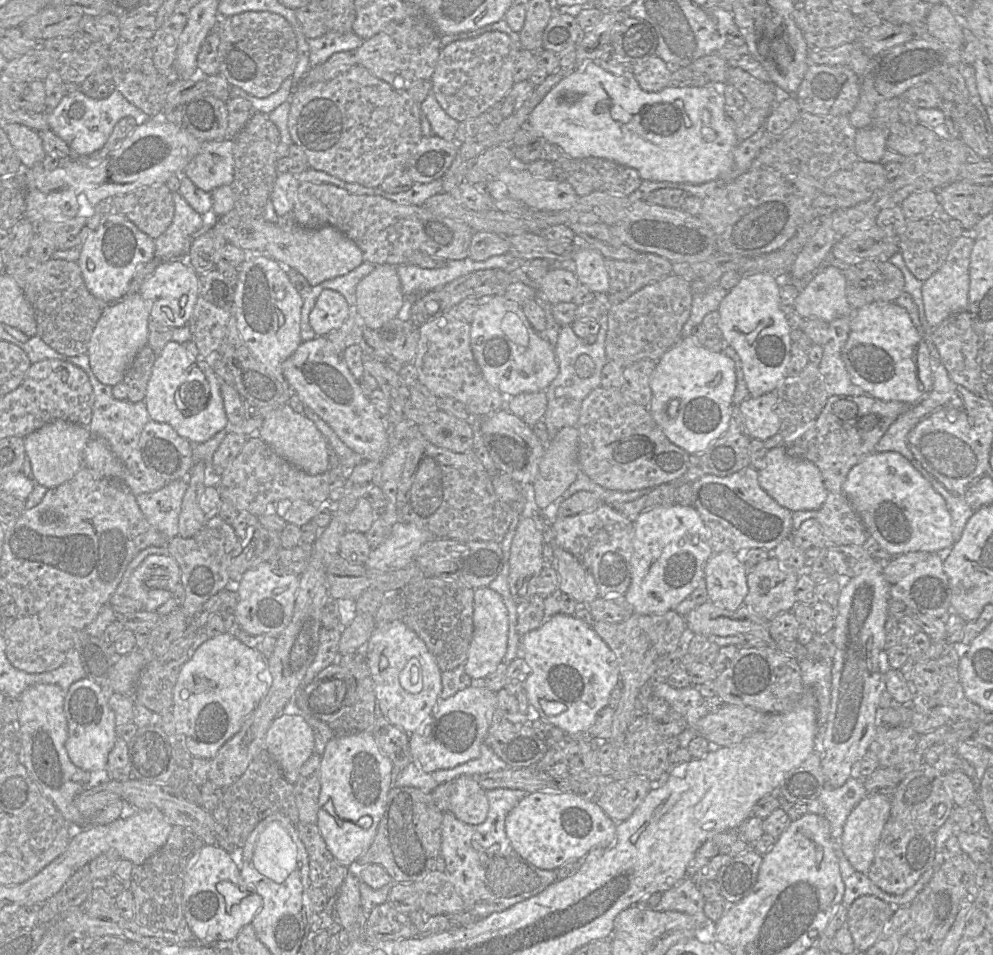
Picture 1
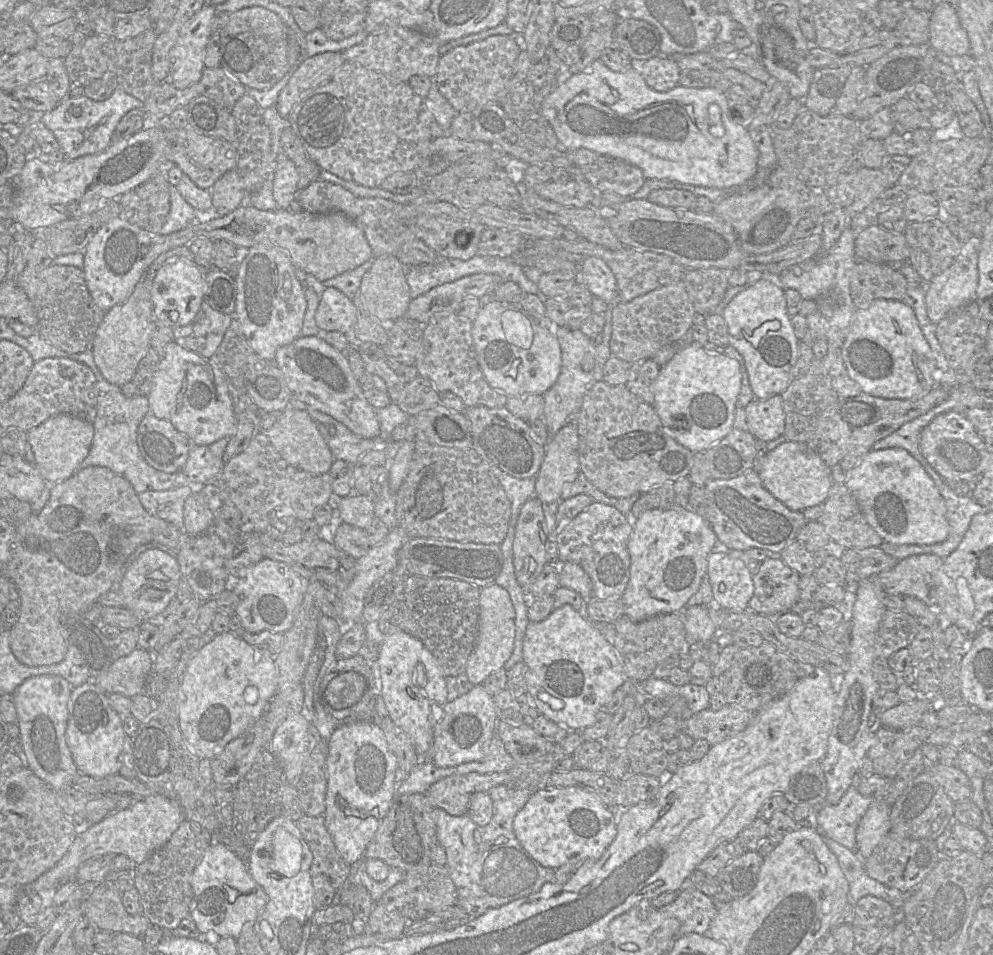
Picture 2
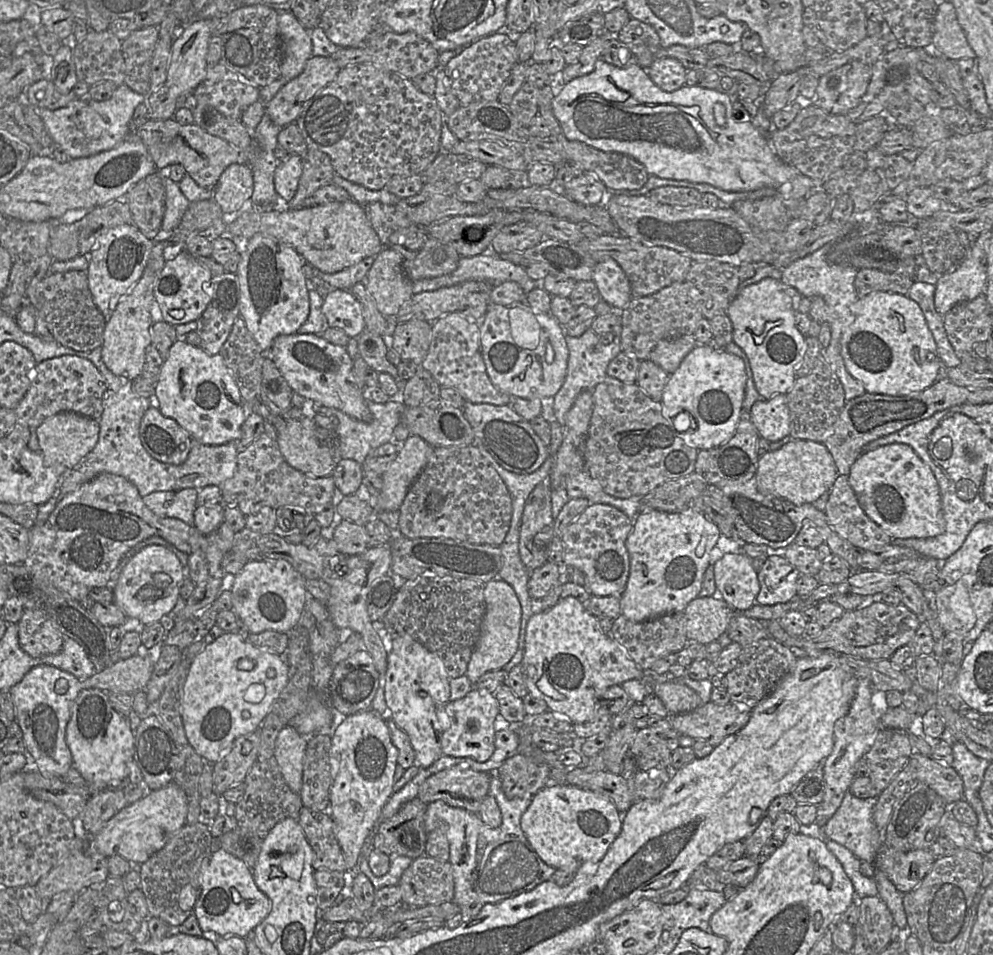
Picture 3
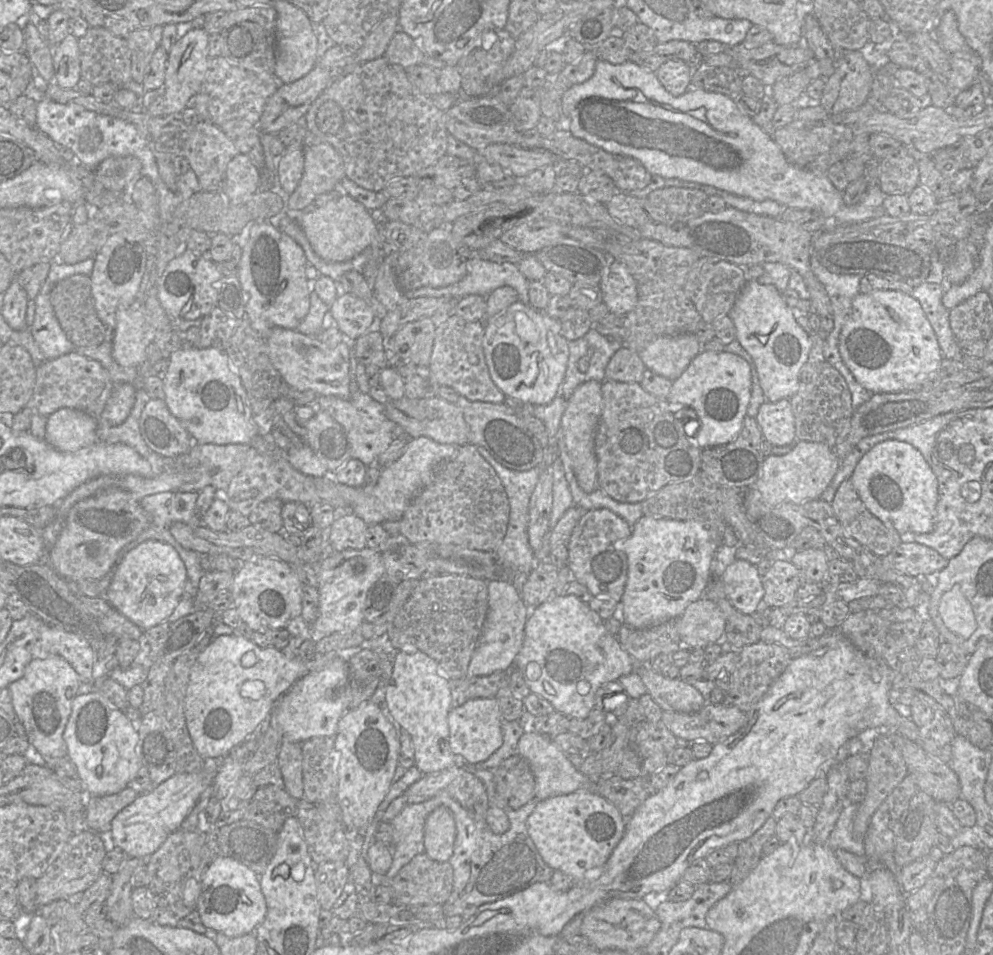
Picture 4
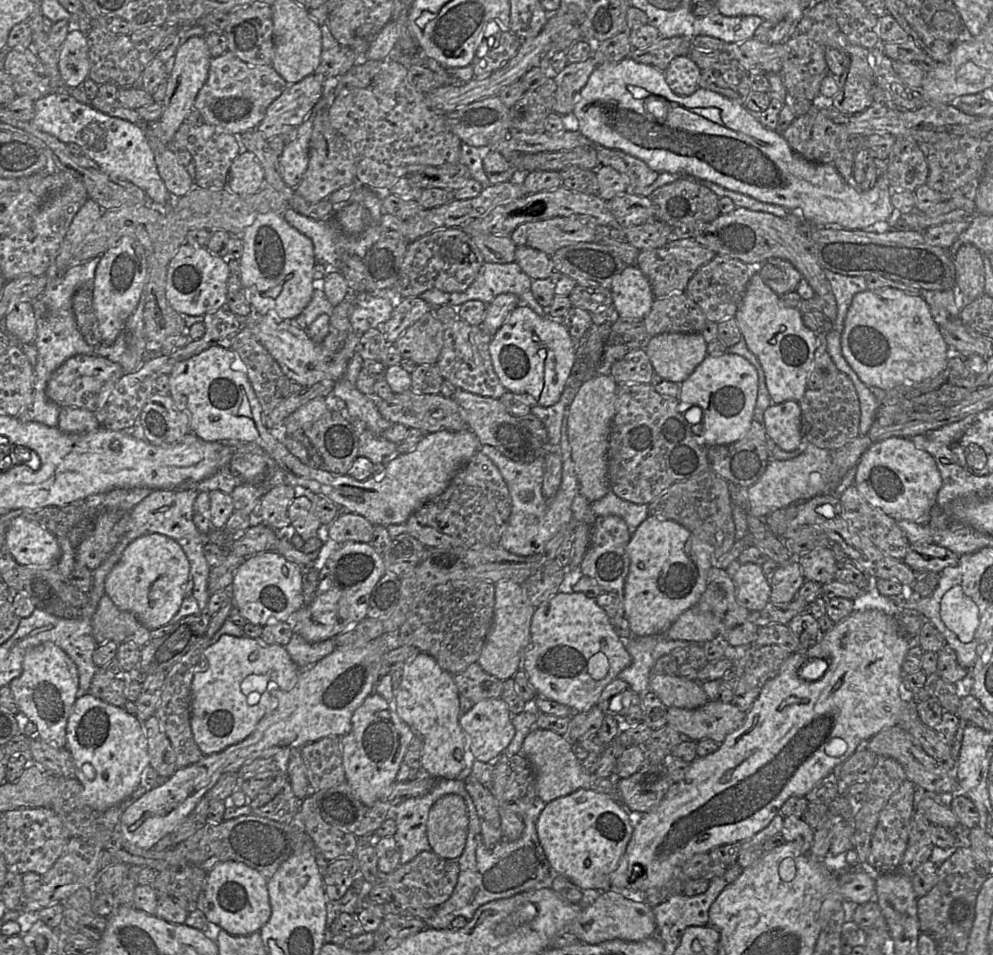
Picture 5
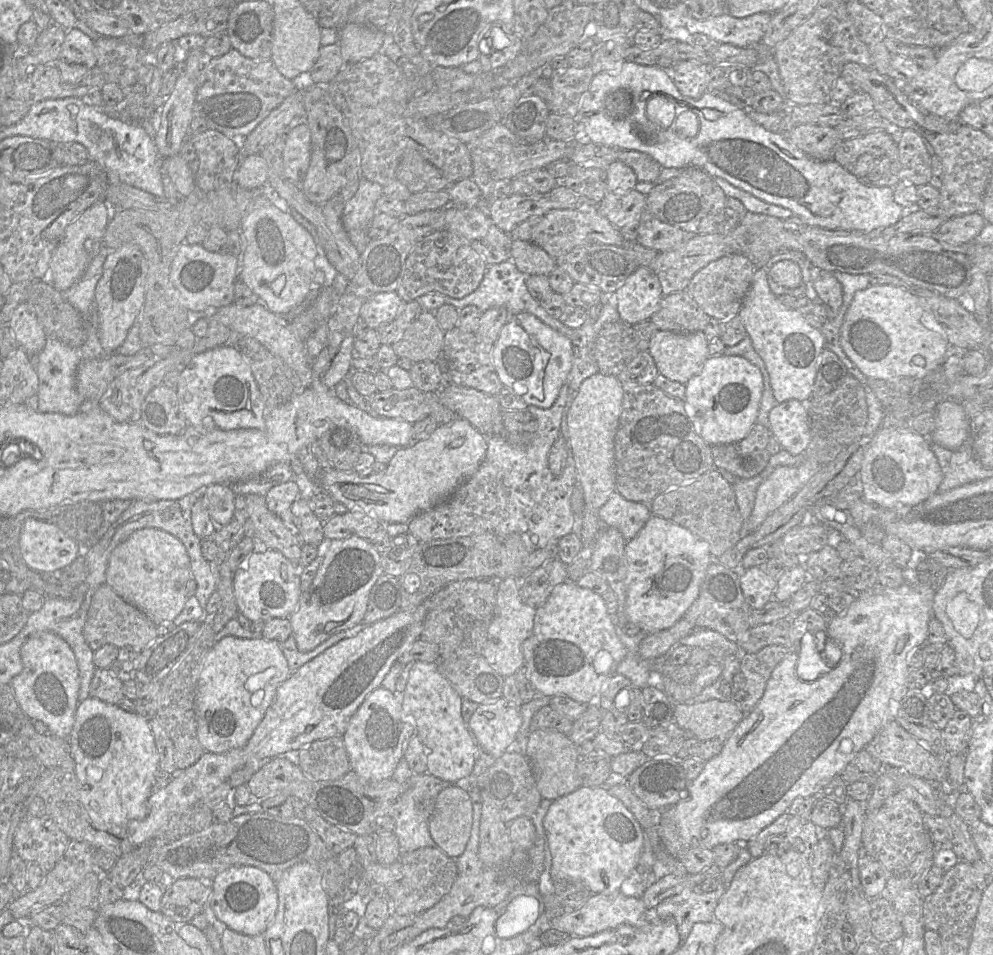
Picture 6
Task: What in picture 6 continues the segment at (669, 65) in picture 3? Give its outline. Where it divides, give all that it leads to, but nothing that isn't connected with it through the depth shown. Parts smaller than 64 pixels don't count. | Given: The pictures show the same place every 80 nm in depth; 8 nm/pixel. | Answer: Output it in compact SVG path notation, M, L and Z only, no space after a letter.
M682 60L670 70L673 82L683 96L698 99L707 92L710 65L695 60Z

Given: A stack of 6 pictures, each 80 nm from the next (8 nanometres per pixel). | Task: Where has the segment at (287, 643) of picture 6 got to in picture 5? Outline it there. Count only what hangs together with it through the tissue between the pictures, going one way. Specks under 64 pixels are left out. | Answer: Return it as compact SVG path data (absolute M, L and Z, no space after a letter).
M293 633L287 645L284 646L292 661L301 669L315 664L336 647L335 639L328 638L319 642L308 642L299 633Z

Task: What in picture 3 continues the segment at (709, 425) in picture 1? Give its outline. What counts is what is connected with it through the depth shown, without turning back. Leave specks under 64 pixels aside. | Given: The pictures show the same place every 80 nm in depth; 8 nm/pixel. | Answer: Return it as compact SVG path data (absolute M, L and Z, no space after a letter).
M697 344L682 360L679 367L669 375L667 384L663 390L661 404L663 412L667 411L667 417L675 418L680 411L686 412L685 420L689 432L679 432L687 445L698 450L715 448L728 441L734 434L742 404L744 400L747 375L745 365L741 358L724 351L716 351L708 345Z

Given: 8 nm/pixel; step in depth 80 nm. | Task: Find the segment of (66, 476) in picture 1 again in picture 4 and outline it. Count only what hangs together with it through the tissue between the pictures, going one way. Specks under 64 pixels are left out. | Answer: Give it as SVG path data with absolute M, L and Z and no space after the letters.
M61 408L47 417L45 440L63 452L75 452L97 441L99 419L73 408Z

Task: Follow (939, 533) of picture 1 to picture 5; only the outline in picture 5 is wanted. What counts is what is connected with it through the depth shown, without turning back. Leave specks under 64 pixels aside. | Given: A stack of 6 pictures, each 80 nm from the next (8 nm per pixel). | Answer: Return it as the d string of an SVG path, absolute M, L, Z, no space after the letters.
M890 437L873 443L856 465L854 486L866 502L895 521L928 524L936 513L937 494L942 486L934 458L918 449L910 438Z

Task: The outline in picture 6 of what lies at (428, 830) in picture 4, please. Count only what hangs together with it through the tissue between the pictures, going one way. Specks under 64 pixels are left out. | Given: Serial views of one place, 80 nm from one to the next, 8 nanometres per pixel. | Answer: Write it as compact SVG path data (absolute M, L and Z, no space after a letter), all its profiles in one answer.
M456 785L444 788L432 804L428 828L436 847L456 859L465 850L471 834L472 803L468 793Z

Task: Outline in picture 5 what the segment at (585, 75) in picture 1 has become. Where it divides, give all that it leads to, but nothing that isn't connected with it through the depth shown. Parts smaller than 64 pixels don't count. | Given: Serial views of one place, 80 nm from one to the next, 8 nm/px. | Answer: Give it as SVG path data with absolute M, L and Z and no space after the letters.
M630 57L595 68L579 94L571 121L592 144L618 149L639 158L654 171L688 174L714 182L758 201L781 205L815 226L875 229L886 227L895 217L890 187L881 188L876 182L870 190L858 191L838 173L833 163L818 164L806 160L791 149L782 133L765 128L742 104L703 88L698 88L690 96L677 95L667 84L664 71Z

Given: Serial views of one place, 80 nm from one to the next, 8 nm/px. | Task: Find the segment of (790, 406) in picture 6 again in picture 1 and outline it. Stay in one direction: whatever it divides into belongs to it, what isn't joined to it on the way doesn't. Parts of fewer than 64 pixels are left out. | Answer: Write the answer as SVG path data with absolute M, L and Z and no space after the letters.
M775 391L744 399L739 405L744 425L753 439L764 441L780 429L778 399Z

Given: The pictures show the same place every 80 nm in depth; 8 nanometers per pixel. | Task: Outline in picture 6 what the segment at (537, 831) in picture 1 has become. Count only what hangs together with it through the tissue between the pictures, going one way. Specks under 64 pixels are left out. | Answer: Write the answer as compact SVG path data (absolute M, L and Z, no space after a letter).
M580 786L552 801L543 819L554 879L579 880L592 894L613 895L634 872L644 847L644 831L634 815L602 787Z

